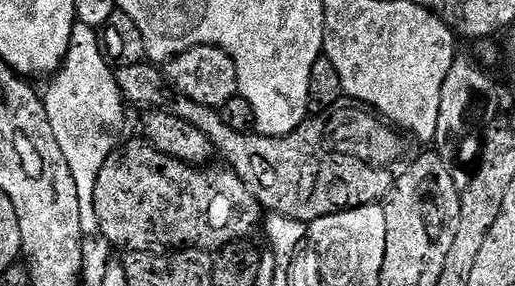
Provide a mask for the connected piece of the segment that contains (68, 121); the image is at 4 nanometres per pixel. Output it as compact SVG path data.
M75 24L69 39L67 57L50 81L51 86L45 92L49 123L53 127L53 135L57 135L57 143L61 143L61 151L65 151L69 171L73 171L73 183L77 183L81 227L84 234L95 235L98 234L99 224L93 207L93 187L96 186L97 175L113 148L110 135L103 133L103 129L121 124L123 109L125 110L123 93L115 82L112 66L101 55L96 30L90 29L88 25Z

